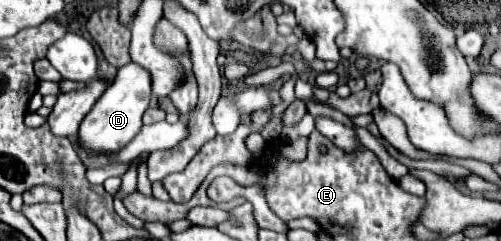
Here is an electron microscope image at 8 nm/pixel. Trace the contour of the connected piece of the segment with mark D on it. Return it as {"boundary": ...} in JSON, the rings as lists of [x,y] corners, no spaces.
{"boundary":[[[127,63],[117,71],[115,83],[111,83],[101,99],[93,105],[93,111],[85,115],[77,143],[83,147],[87,157],[99,157],[99,155],[111,155],[121,151],[141,129],[141,117],[143,111],[149,107],[151,101],[151,77],[143,67],[137,67],[135,63]]]}

